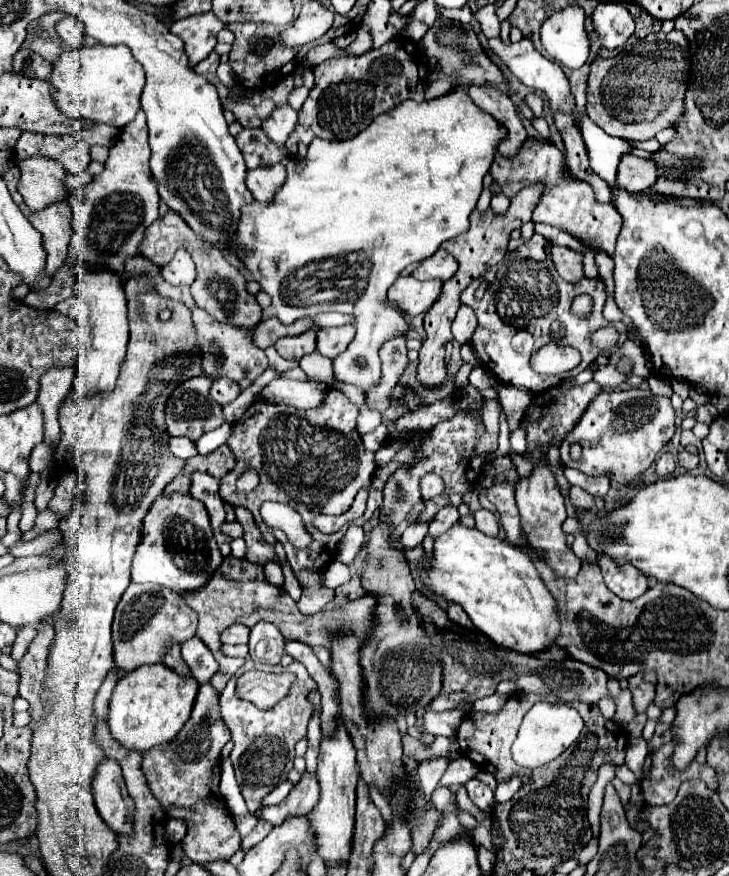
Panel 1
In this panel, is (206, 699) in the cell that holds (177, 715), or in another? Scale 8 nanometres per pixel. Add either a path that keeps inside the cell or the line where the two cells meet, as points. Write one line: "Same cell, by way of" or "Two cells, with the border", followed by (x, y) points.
Two cells, with the border (142, 753), (152, 750), (157, 746), (169, 744), (169, 742), (173, 741), (173, 738), (177, 737), (181, 728), (189, 721), (200, 685)

